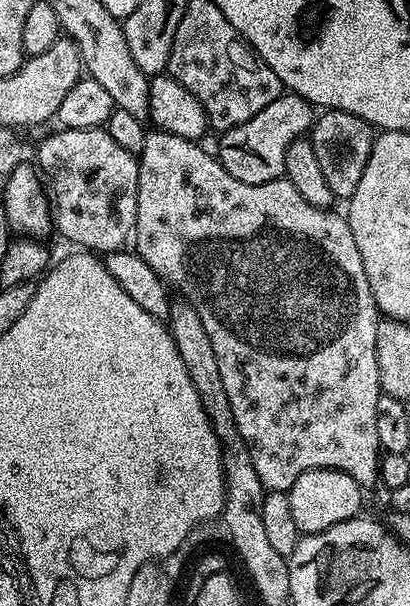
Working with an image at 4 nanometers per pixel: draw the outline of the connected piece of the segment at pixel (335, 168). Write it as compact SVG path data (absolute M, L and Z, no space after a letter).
M330 108L321 111L312 121L310 139L314 154L330 186L333 197L351 198L362 182L362 174L370 162L370 150L374 139L373 125L367 124L358 114L350 114L341 108Z

